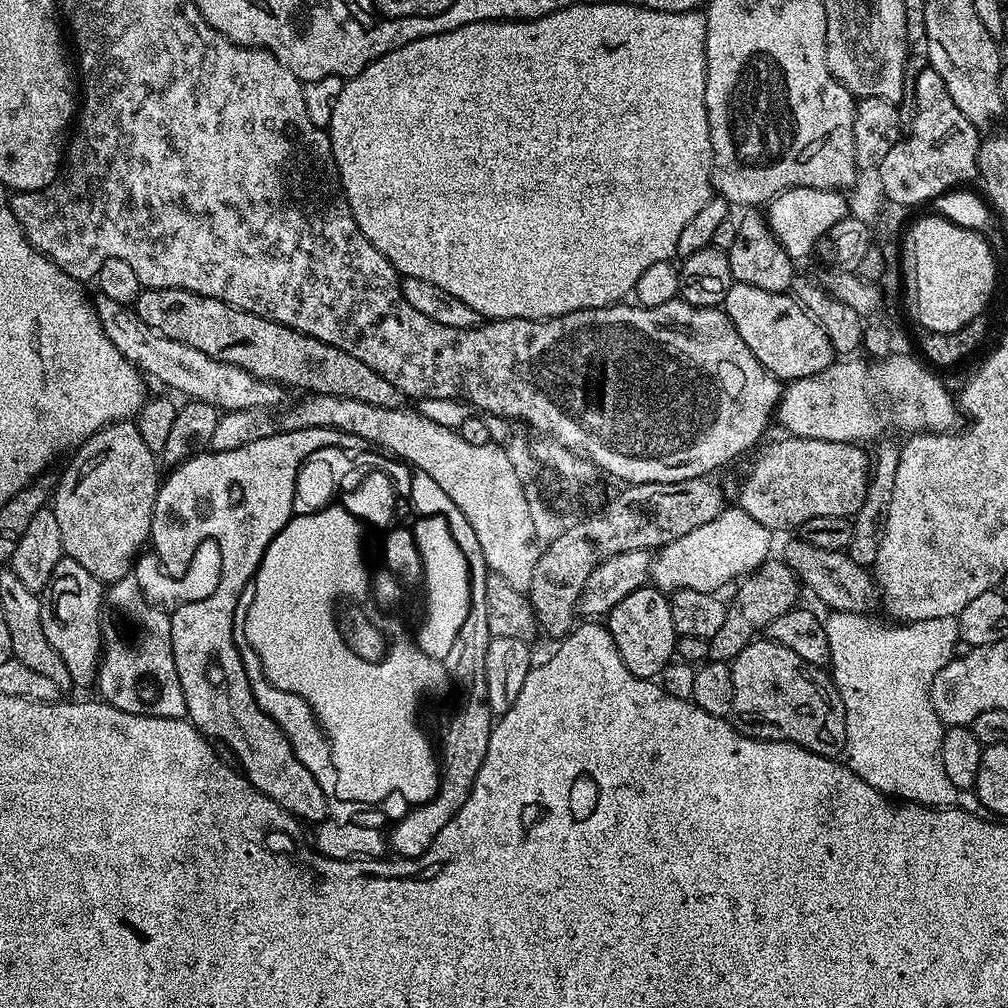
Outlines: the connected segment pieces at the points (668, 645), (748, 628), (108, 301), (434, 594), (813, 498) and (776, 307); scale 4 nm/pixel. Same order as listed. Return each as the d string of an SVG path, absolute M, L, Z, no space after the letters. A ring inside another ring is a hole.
M645 586L634 590L634 594L626 594L626 598L622 598L606 617L608 633L614 638L614 646L618 646L622 662L626 662L626 670L643 680L659 677L676 656L678 637L668 602L669 597L660 589Z
M770 558L763 565L745 575L734 596L725 605L722 626L709 639L709 659L730 662L752 643L766 626L779 621L782 614L797 605L800 583L792 568L781 559Z
M97 295L94 300L94 311L106 338L118 346L118 354L122 354L131 362L135 368L140 369L145 377L157 380L165 384L173 393L181 392L188 400L201 400L210 406L214 406L221 413L233 412L234 410L250 410L261 408L263 410L276 410L276 407L284 400L285 389L279 384L272 384L269 380L259 380L252 374L246 374L238 366L230 366L224 362L218 362L216 358L210 358L210 354L202 354L202 350L194 350L194 346L185 346L182 342L174 342L174 338L166 338L166 334L158 334L158 330L150 330L142 318L127 304L114 302L114 298L106 298Z
M426 515L420 516L415 522L414 526L411 525L410 531L412 537L415 538L416 551L418 559L421 563L422 573L422 592L424 588L424 618L419 621L414 639L416 644L423 652L432 652L434 648L442 648L442 650L434 650L432 654L444 654L446 648L450 646L452 638L458 636L460 633L456 630L456 624L463 624L466 620L466 614L469 613L470 604L470 590L469 590L469 574L468 563L465 560L465 556L460 550L458 550L457 543L454 542L453 535L450 534L449 523L446 522L446 518L442 518L441 515ZM428 628L430 628L430 634L434 632L434 640L430 636L430 649L426 651L426 638L428 638Z
M793 435L785 439L765 443L755 453L756 461L740 488L738 507L771 530L799 530L802 522L810 522L810 518L855 517L868 489L869 453L867 456L859 443L820 441Z
M734 282L722 307L742 342L750 346L750 354L781 382L808 378L826 370L834 361L830 338L826 338L819 322L788 292L771 293L757 286Z

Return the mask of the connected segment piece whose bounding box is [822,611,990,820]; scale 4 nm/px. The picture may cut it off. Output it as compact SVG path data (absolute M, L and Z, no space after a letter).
M829 611L827 615L828 617L826 615L823 617L822 623L826 634L826 642L828 643L828 664L830 665L832 683L839 688L840 697L846 710L846 746L843 755L846 757L848 769L854 774L858 774L858 778L862 778L862 782L874 786L874 790L883 792L885 796L895 798L897 801L922 804L925 808L960 808L963 812L969 812L983 820L989 819L990 814L986 810L986 806L982 806L982 802L977 798L975 791L956 788L954 782L950 782L950 778L946 778L946 770L942 766L942 738L944 737L946 725L940 721L932 705L932 683L934 678L937 672L946 667L957 655L956 644L961 643L959 619L955 616L947 616L946 618L926 618L913 624L896 622L893 624L888 623L888 625L875 624L874 621L867 620L869 618L867 615L858 612Z

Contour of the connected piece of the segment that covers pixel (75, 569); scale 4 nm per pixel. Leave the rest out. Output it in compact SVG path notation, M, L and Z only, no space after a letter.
M62 558L54 566L52 581L42 596L42 630L50 638L50 646L58 650L66 670L70 670L73 685L92 684L100 670L102 637L100 635L100 605L104 602L105 589L100 581L82 570L78 562Z

